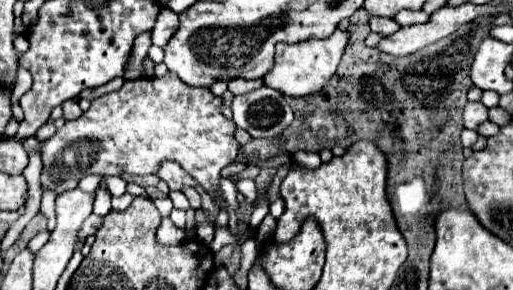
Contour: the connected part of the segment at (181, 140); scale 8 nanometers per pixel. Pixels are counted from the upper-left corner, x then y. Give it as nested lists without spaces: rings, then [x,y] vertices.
[[[174,73],[164,77],[142,77],[136,81],[126,81],[120,91],[106,93],[92,101],[90,109],[74,121],[66,121],[42,149],[42,187],[54,189],[58,195],[74,189],[84,175],[152,175],[158,173],[158,167],[164,161],[174,161],[186,169],[196,183],[212,197],[214,205],[220,211],[228,211],[218,201],[224,199],[220,191],[220,169],[228,163],[234,163],[238,157],[238,141],[234,137],[234,121],[222,115],[224,99],[216,97],[210,89],[184,85]]]

